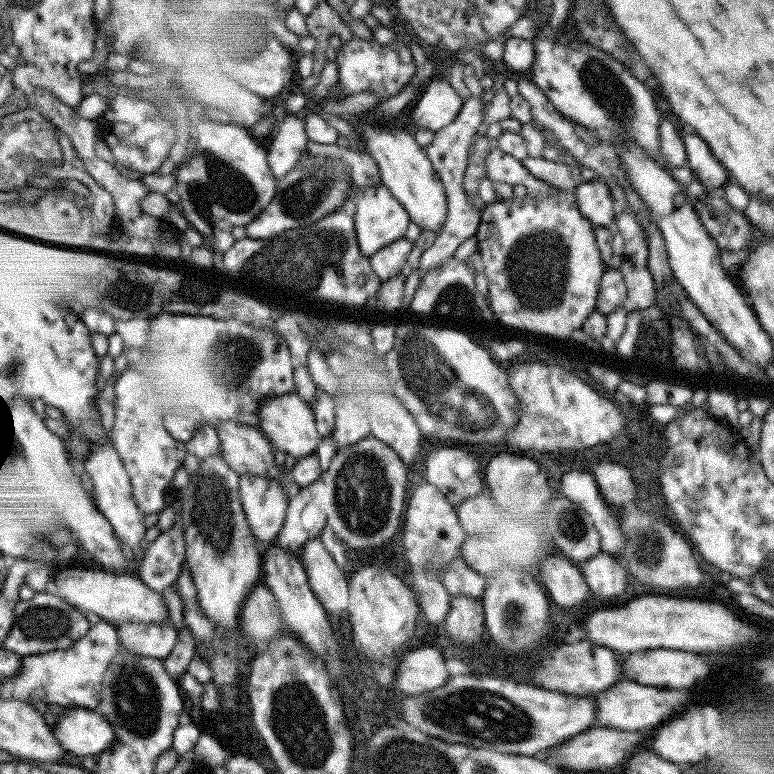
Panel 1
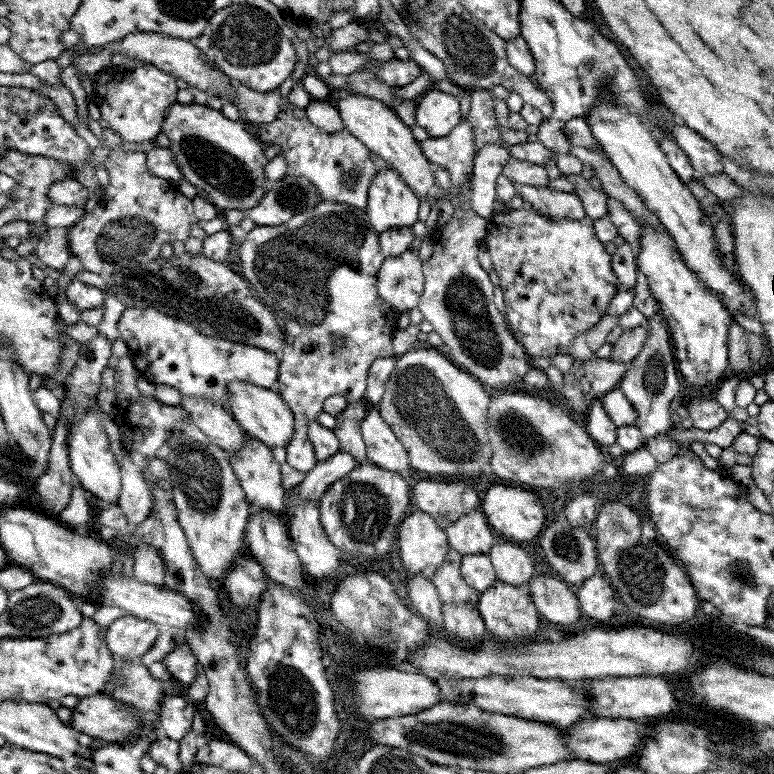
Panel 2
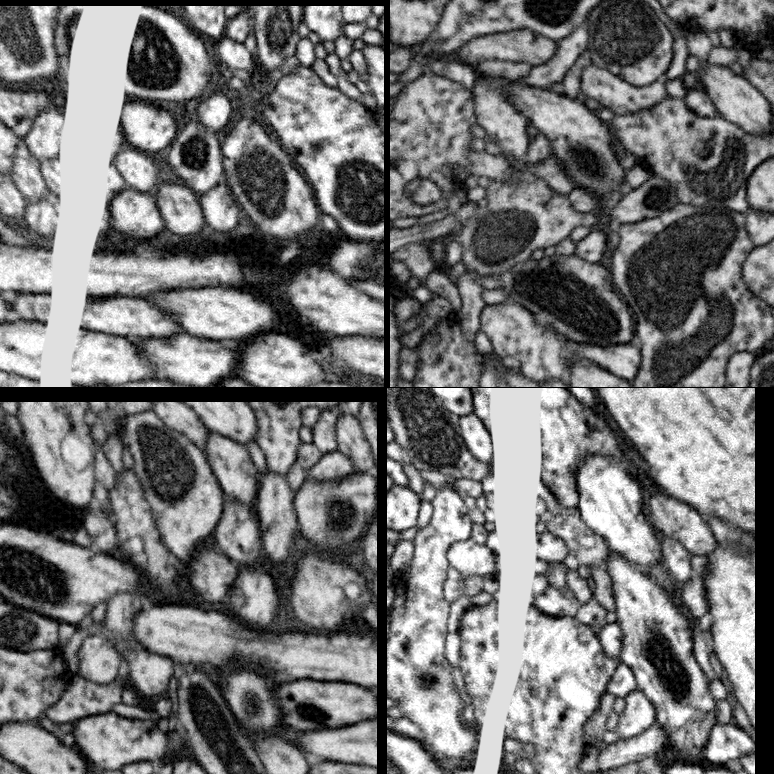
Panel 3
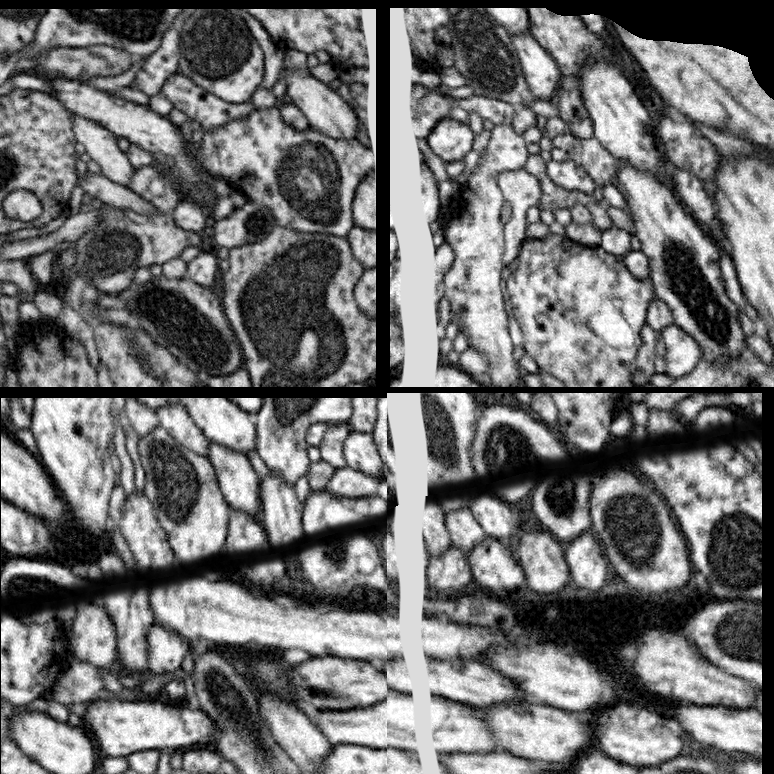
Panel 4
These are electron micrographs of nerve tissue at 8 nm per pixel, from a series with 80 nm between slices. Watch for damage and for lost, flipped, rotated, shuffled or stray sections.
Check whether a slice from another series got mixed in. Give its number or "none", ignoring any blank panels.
none

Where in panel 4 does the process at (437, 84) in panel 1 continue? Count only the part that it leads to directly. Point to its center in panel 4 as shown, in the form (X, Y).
(450, 141)

